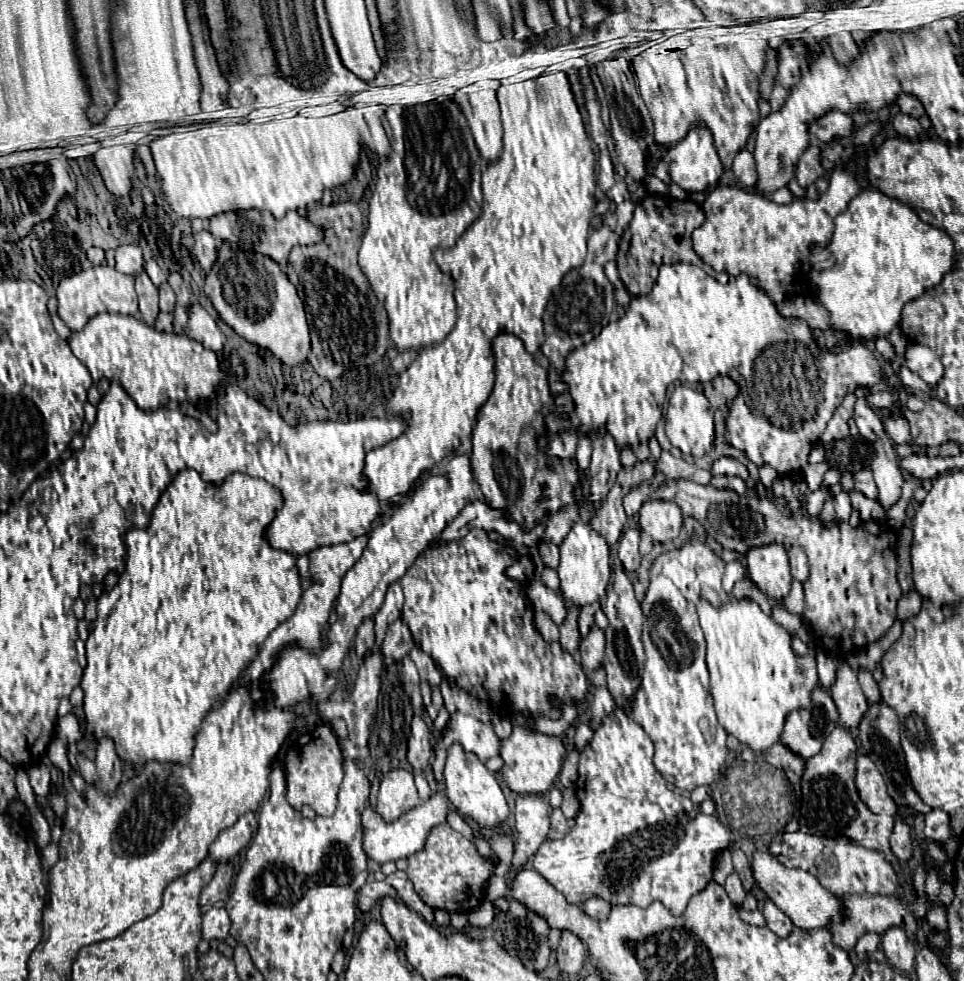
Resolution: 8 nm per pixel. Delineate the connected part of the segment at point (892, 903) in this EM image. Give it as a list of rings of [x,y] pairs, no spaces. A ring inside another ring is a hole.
[[[847,895],[843,897],[843,905],[845,905],[845,921],[841,923],[833,923],[829,925],[831,933],[833,933],[833,943],[839,945],[841,949],[851,949],[857,939],[867,933],[867,931],[875,931],[879,935],[883,935],[889,927],[901,927],[909,933],[917,931],[917,921],[915,917],[909,913],[909,909],[897,899],[897,897],[881,897],[881,895]]]

